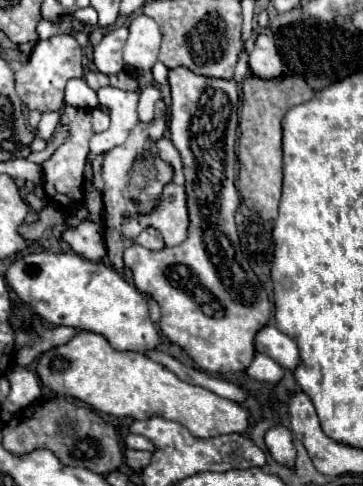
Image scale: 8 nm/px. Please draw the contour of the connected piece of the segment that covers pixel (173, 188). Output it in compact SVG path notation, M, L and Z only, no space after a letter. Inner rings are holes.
M168 184L162 194L160 206L142 218L126 218L122 234L126 238L136 238L144 226L154 226L162 232L166 246L178 246L188 238L188 206L186 192L176 184Z

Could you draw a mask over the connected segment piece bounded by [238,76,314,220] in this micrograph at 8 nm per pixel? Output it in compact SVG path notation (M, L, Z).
M256 76L242 80L242 112L240 112L240 144L238 144L238 188L244 204L254 210L262 220L274 220L278 216L278 202L282 192L282 118L284 114L302 102L308 102L314 96L314 90L298 76L262 80Z

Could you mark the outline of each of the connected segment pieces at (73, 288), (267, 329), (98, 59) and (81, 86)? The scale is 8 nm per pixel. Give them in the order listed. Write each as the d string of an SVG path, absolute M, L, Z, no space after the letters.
M42 250L16 258L6 272L6 280L24 304L54 326L72 326L102 334L116 350L146 352L160 344L160 332L150 320L144 294L102 262L92 262L78 254Z
M264 326L256 334L256 350L272 356L282 368L286 368L290 372L294 372L300 364L300 354L298 354L296 342L274 326Z
M118 26L104 34L102 42L94 48L94 64L98 72L110 76L122 70L122 46L128 36L128 26Z
M74 78L66 86L64 104L76 106L80 110L94 110L98 106L98 98L96 98L96 92L86 84L84 78Z

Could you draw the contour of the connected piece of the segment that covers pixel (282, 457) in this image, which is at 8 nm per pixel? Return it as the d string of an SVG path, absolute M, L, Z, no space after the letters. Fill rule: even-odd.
M276 426L276 428L268 430L266 446L268 446L268 450L276 462L286 464L286 466L294 464L296 450L292 446L292 434L286 426Z

